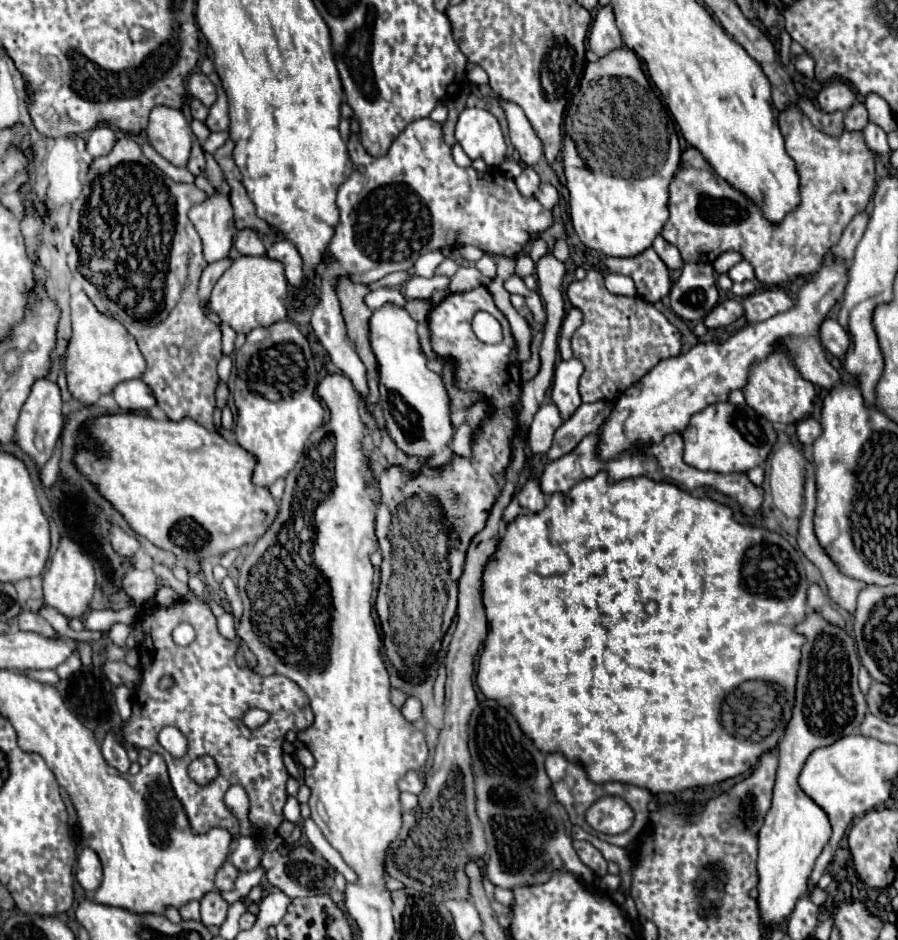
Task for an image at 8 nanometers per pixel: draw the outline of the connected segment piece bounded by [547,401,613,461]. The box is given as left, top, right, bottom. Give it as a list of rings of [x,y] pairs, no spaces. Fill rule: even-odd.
[[[597,401],[597,403],[585,403],[585,405],[581,405],[555,431],[553,445],[547,451],[547,457],[553,461],[553,459],[559,459],[559,457],[571,453],[585,435],[591,435],[591,433],[599,431],[599,427],[609,417],[611,409],[613,409],[613,403],[607,403],[607,401],[605,403]]]

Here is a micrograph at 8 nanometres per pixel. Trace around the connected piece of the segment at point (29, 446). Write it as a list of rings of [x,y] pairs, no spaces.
[[[45,377],[37,379],[33,383],[33,387],[31,387],[31,395],[23,405],[17,427],[15,427],[17,443],[21,445],[21,449],[27,455],[31,455],[35,459],[37,467],[41,469],[49,461],[61,429],[63,429],[63,415],[61,415],[61,391],[59,391],[59,385],[45,379]]]

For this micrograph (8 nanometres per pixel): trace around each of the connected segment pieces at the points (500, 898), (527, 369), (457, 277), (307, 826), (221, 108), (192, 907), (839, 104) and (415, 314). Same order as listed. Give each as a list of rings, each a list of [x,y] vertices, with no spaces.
[[[495,887],[493,897],[495,897],[495,901],[497,901],[497,903],[501,903],[501,905],[505,905],[505,907],[511,907],[511,905],[513,905],[513,891],[511,891],[511,889]]]
[[[537,331],[533,335],[533,341],[531,341],[531,357],[529,357],[529,361],[521,363],[521,381],[533,379],[539,371],[539,345],[541,345],[541,339],[543,339],[543,331]]]
[[[467,265],[467,267],[459,267],[457,273],[451,277],[449,291],[451,293],[467,293],[467,291],[479,287],[479,285],[489,287],[489,283],[491,283],[489,277],[481,275],[479,269],[475,269],[473,265]]]
[[[311,818],[303,822],[303,832],[312,846],[312,848],[322,855],[328,863],[340,872],[347,882],[355,882],[357,880],[356,873],[342,860],[341,855],[329,844],[323,837],[321,830]]]
[[[212,81],[217,87],[217,101],[209,111],[207,117],[207,127],[211,131],[229,131],[229,113],[228,99],[225,90],[222,87],[221,81]]]
[[[187,901],[181,909],[179,909],[181,917],[187,921],[187,919],[193,919],[193,921],[199,921],[199,901]]]
[[[833,81],[821,89],[817,101],[823,111],[847,111],[855,103],[855,93],[841,81]]]
[[[407,301],[405,303],[405,311],[415,319],[415,321],[425,321],[429,311],[433,309],[433,305],[429,301]]]

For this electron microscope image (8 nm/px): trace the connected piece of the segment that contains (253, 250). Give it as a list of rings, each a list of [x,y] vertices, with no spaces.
[[[243,229],[235,235],[235,249],[241,253],[241,255],[249,255],[249,257],[255,257],[255,255],[265,255],[265,245],[263,241],[259,239],[259,235],[251,229]]]

